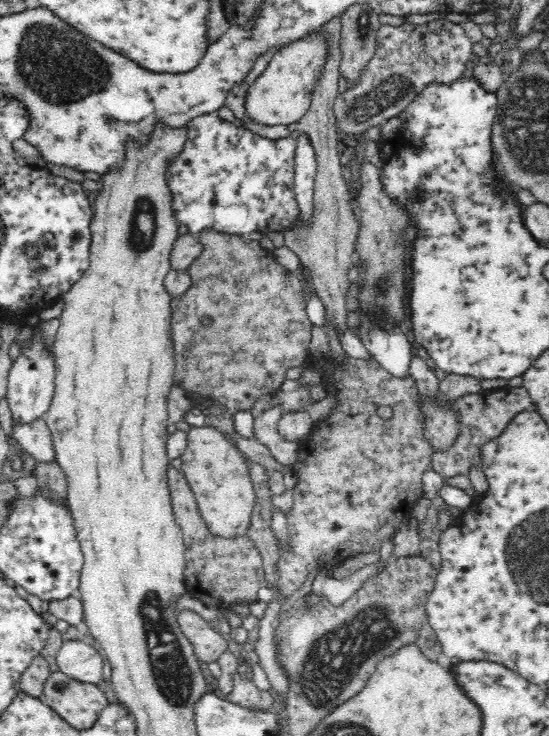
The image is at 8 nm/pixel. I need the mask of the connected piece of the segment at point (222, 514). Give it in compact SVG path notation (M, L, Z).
M191 427L187 432L186 450L180 459L181 472L195 497L199 517L208 533L230 541L246 537L257 501L248 464L238 447L230 444L215 427Z

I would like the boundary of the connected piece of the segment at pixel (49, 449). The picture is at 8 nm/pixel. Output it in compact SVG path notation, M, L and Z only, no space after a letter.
M45 416L33 418L31 421L16 421L13 418L12 434L36 462L52 462L55 459L53 440Z

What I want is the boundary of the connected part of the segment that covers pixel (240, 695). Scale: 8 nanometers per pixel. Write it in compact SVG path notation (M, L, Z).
M237 671L232 674L232 690L227 695L229 701L242 706L270 709L274 702L273 696L271 690L260 690L254 681L246 678L242 672Z

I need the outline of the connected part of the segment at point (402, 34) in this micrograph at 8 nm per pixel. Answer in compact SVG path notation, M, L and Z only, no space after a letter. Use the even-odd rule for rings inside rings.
M445 18L428 24L382 25L376 34L376 55L360 76L360 82L336 97L333 104L342 135L359 136L380 122L398 117L428 85L451 85L461 78L473 53L473 41L461 24Z

